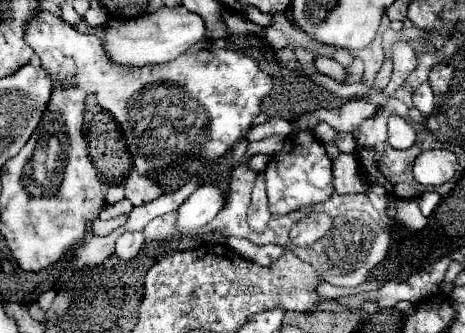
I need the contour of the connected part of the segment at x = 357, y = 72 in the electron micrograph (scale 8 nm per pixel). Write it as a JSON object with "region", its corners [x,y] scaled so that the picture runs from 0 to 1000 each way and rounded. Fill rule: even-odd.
{"region":[[[763,168],[755,198],[746,204],[746,228],[742,228],[738,252],[759,252],[759,246],[772,246],[772,240],[781,240],[781,186],[776,186],[776,174]]]}

